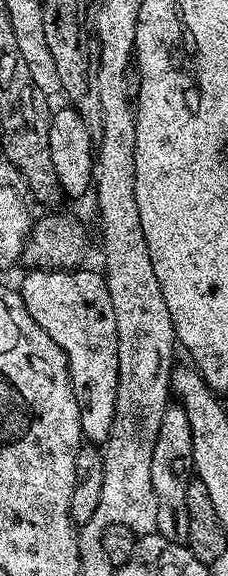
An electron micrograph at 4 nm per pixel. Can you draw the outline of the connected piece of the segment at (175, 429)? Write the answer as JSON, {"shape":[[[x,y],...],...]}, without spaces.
{"shape":[[[180,406],[167,407],[160,422],[160,434],[156,438],[156,450],[152,450],[152,486],[156,490],[157,535],[175,542],[185,541],[188,534],[188,502],[186,484],[192,479],[192,430],[188,426],[188,414]]]}

